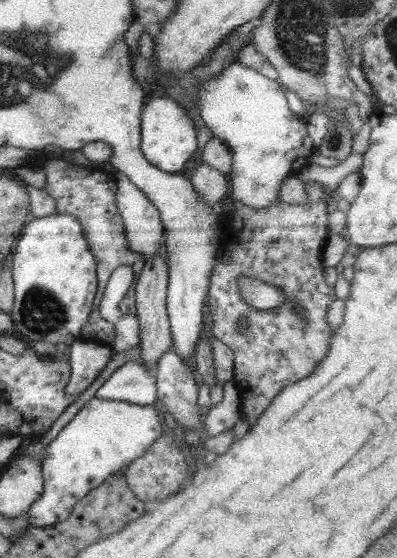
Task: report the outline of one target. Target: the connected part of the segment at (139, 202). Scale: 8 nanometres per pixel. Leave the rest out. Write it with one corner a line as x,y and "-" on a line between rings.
112,171
115,178
115,185
117,185
117,192
115,192
115,205
119,209
119,215
123,219
125,225
124,235
126,238
127,248
132,253
137,253
142,256
145,261
151,260
162,247
162,239
165,237
165,229
163,227
159,210
151,203
145,193
133,185
131,180
125,173
119,171

